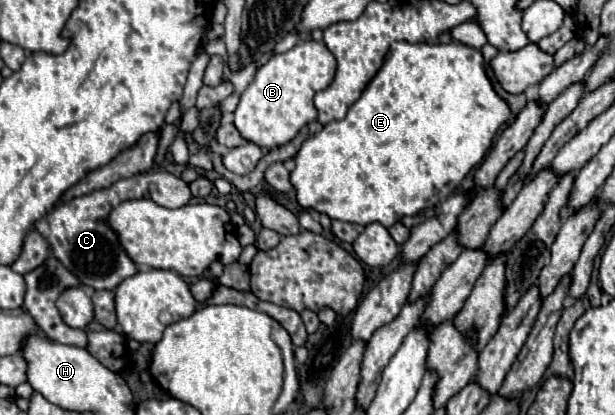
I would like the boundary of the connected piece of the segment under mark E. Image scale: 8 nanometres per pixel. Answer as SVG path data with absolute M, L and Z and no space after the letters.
M394 42L390 46L390 54L386 56L386 62L384 66L380 68L380 72L372 78L372 82L366 86L362 98L358 102L354 102L346 114L344 120L336 120L336 122L330 122L326 124L316 136L308 138L300 152L296 154L296 168L294 172L290 174L290 180L292 180L292 186L296 188L296 194L298 194L298 202L300 206L304 208L314 208L318 212L324 212L328 214L332 220L342 220L342 222L356 222L356 224L370 224L370 222L380 222L382 226L390 228L394 222L402 220L404 216L414 216L418 214L420 210L424 210L430 202L430 196L440 190L442 186L454 182L454 184L460 184L472 168L476 168L488 148L492 146L492 140L498 132L498 128L510 118L510 106L506 100L502 100L490 78L486 76L486 68L484 68L484 56L480 50L472 48L472 46L466 46L462 42L448 42L448 44L442 44L442 42L434 42L434 44L428 44L428 42L418 42L418 44L410 44L410 42Z

